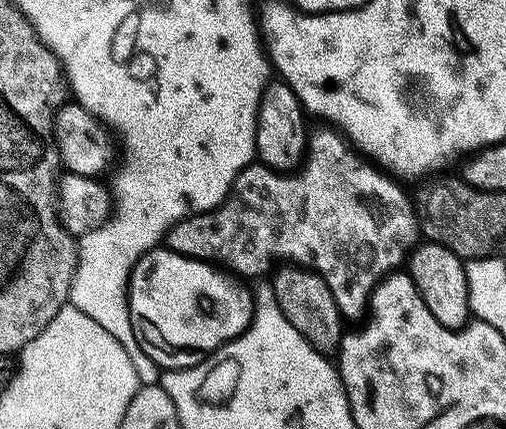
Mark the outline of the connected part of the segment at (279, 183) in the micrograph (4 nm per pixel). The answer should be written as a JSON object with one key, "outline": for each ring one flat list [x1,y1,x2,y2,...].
{"outline":[[333,128,322,129,326,130,318,130,315,134,313,131,313,133,309,135,306,157,297,172,285,174,276,170,269,170,267,166,261,164,249,166,247,170,234,181,234,186,230,189,229,196,227,196,225,202,218,207,216,212,196,212,190,218,186,218,182,222,177,222,164,239,165,249,172,251,173,254,179,254,180,256,191,258,197,262,217,264,219,267,233,272,242,280,246,280,245,278,258,278,261,274,266,273,269,275,279,263,293,264,303,268,313,268,317,274,325,280,328,284,328,288,332,288,332,296,336,296,336,304,340,308,343,319,350,320,350,318,358,318,361,314,363,317,363,315,367,313,370,304,370,295,373,294,374,289,377,288,384,279,395,273,395,271,401,267,398,265,400,265,401,262,403,265,403,263,409,259,415,247,419,245,420,227,418,225,418,216,415,205,412,203,411,195,409,198,409,196,398,187,401,185,399,185,391,175,383,172,379,167,375,166,373,162,367,160,363,155,359,154,357,150,353,149,350,143,347,142,337,130]]}

